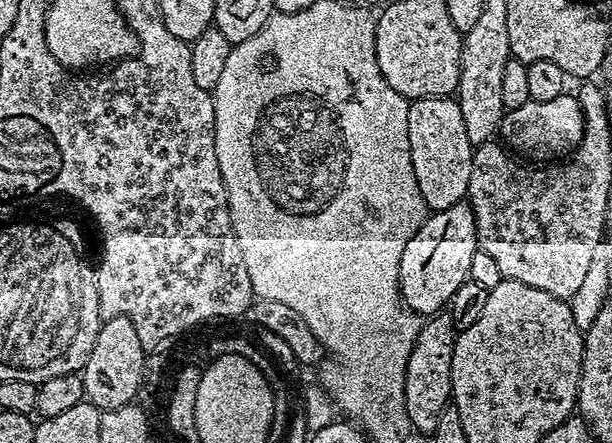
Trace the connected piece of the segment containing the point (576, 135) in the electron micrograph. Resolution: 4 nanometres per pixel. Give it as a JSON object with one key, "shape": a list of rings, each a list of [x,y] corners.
{"shape":[[[570,91],[556,95],[556,99],[547,99],[544,103],[529,101],[524,103],[524,107],[509,110],[500,126],[500,137],[505,148],[534,163],[554,163],[569,158],[578,148],[583,135],[582,108],[577,96]]]}

